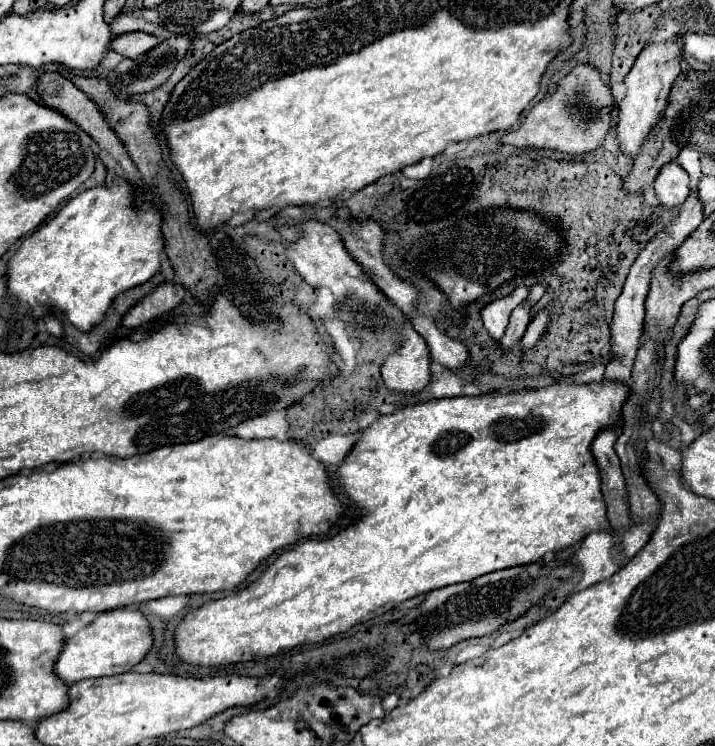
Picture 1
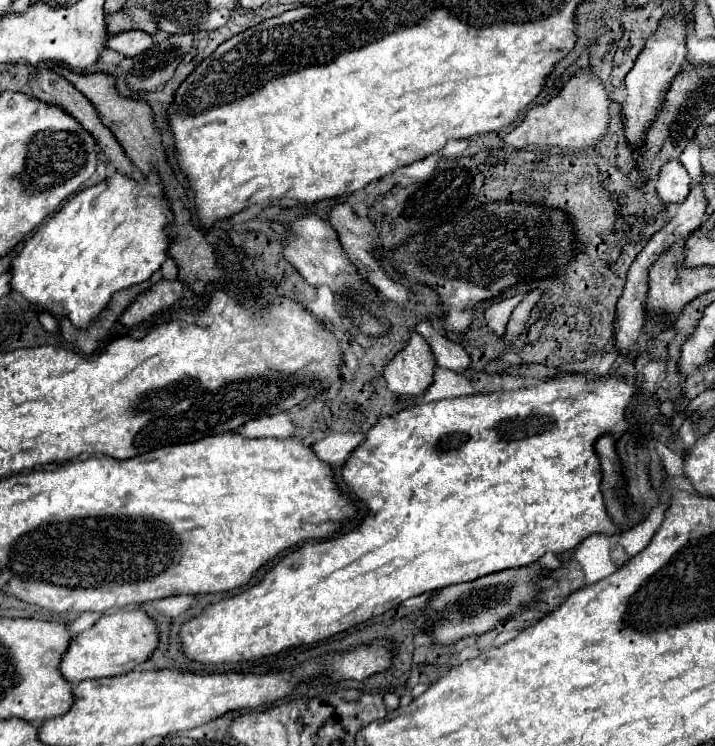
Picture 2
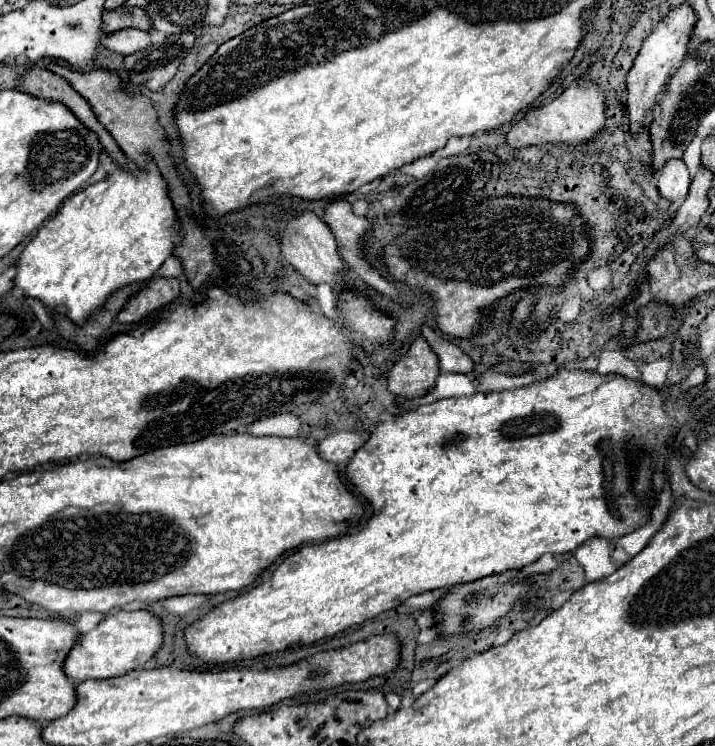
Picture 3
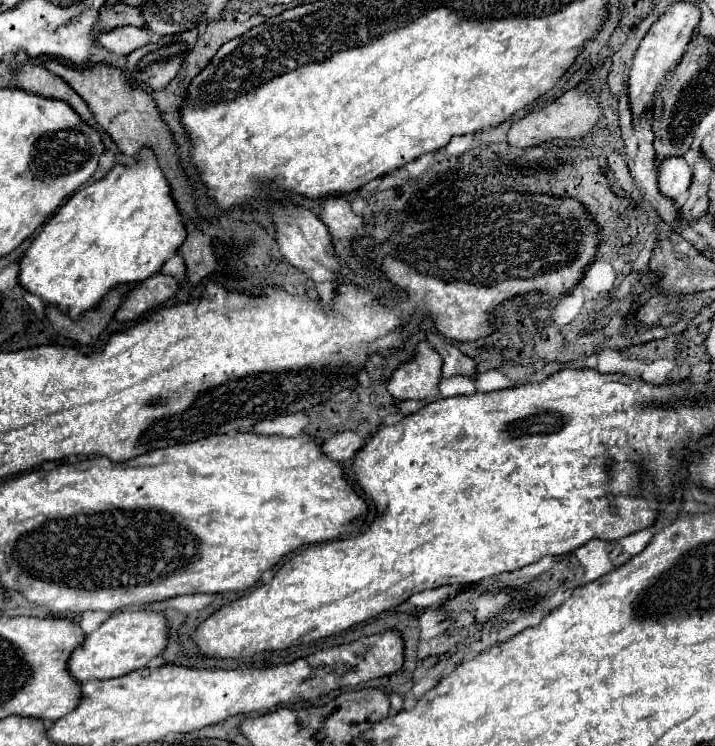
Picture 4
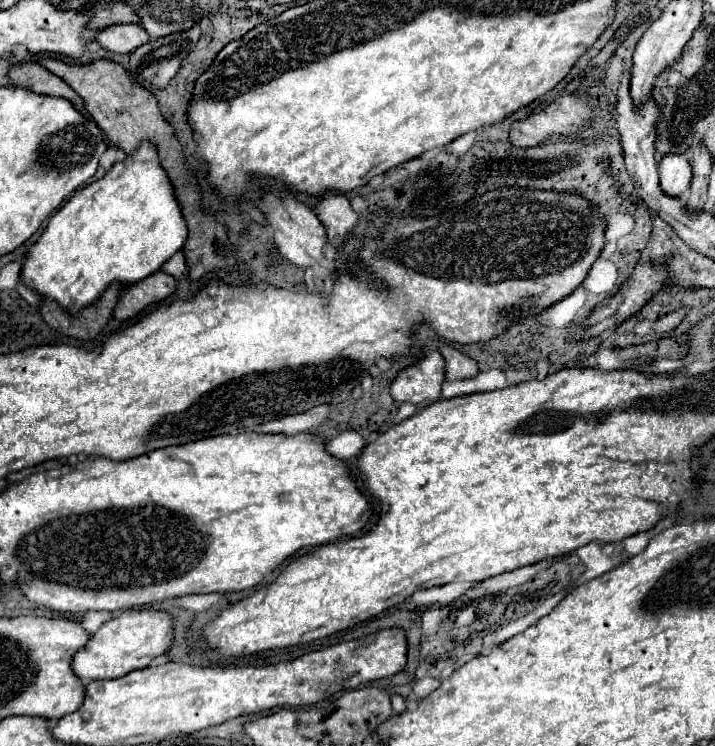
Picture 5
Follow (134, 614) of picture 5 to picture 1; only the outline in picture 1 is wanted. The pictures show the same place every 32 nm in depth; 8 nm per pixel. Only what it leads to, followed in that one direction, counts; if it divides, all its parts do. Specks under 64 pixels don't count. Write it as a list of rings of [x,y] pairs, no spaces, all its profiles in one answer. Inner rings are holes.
[[[118,608],[112,612],[104,612],[88,628],[80,630],[76,636],[66,640],[64,650],[56,660],[56,674],[66,684],[76,684],[86,678],[124,674],[144,660],[152,644],[154,644],[152,626],[140,610]]]

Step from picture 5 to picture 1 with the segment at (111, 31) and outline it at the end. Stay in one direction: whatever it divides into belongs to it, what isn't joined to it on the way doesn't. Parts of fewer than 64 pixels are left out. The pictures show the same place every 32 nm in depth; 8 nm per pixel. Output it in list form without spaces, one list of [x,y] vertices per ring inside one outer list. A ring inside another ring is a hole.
[[[128,32],[128,34],[114,36],[114,40],[110,40],[110,50],[122,54],[124,58],[136,58],[136,56],[152,50],[156,44],[158,44],[158,38],[152,34]]]

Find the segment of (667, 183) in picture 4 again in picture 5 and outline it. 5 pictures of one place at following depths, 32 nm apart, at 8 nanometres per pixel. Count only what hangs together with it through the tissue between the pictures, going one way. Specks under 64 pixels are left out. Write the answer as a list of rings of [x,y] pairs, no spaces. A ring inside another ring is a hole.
[[[664,154],[658,158],[660,188],[670,196],[684,198],[692,180],[692,170],[682,154]]]

